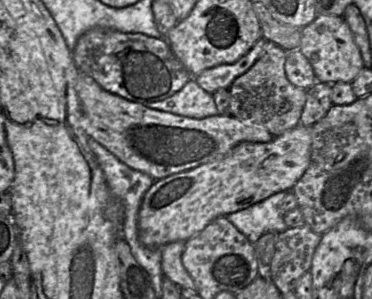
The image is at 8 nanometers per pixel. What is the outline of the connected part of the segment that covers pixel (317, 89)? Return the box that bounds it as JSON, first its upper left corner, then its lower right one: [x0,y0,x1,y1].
[300,82,333,127]

